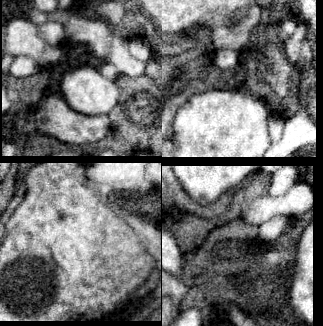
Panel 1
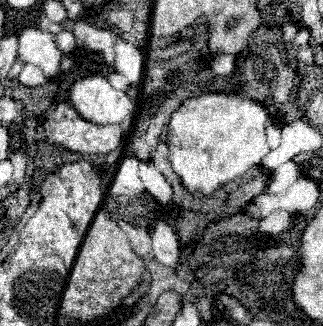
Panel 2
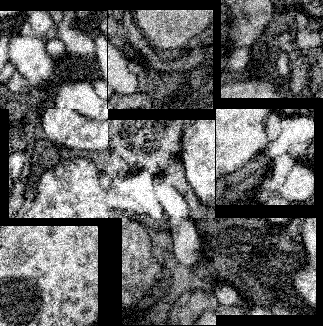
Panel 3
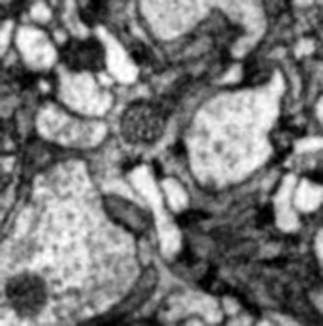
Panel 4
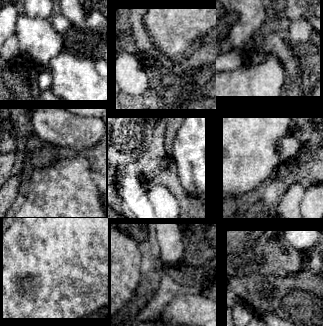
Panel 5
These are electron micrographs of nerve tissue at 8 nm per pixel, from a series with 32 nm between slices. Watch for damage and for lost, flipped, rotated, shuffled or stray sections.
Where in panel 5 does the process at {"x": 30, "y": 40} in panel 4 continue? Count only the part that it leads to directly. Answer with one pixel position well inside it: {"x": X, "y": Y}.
{"x": 39, "y": 40}

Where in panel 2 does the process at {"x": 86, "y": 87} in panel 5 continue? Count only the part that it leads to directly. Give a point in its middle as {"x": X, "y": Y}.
{"x": 94, "y": 97}

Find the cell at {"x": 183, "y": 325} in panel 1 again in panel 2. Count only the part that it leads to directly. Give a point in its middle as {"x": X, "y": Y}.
{"x": 184, "y": 325}

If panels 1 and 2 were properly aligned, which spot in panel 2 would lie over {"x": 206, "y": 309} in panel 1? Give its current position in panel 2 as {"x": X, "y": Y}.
{"x": 206, "y": 305}

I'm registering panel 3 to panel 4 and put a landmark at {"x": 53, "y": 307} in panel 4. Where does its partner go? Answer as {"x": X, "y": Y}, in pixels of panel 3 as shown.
{"x": 43, "y": 315}

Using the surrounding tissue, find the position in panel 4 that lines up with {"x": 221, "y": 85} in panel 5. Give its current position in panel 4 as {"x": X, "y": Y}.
{"x": 225, "y": 99}

